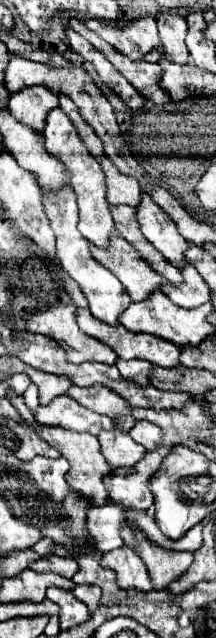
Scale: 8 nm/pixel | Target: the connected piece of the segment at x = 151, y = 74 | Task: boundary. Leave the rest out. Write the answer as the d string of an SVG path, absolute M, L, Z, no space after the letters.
M96 33L88 35L88 41L92 45L96 45L96 49L100 53L106 55L106 59L142 93L144 89L154 91L156 97L150 97L154 101L154 105L164 105L166 103L166 93L162 93L162 89L158 87L158 79L162 77L162 69L158 63L146 63L146 61L132 61L128 59L124 53L118 53L118 49L114 49L110 43L102 41Z

